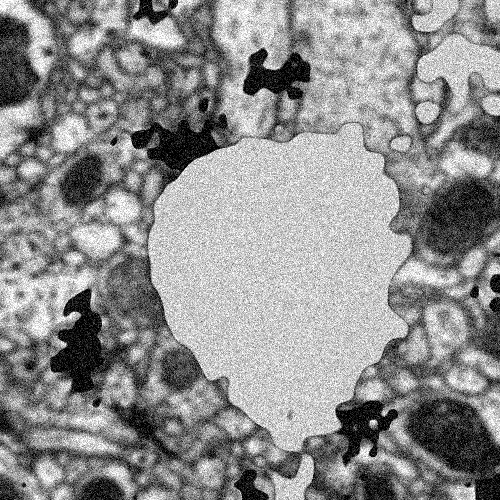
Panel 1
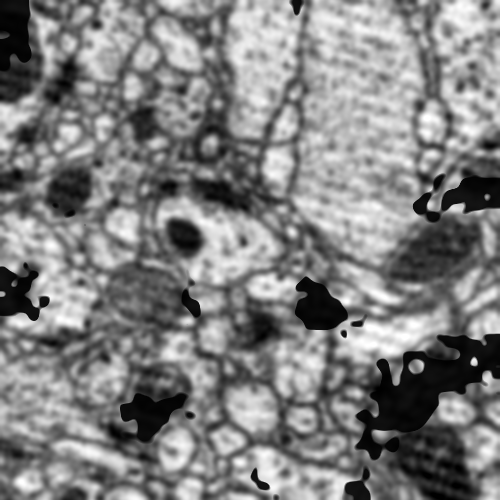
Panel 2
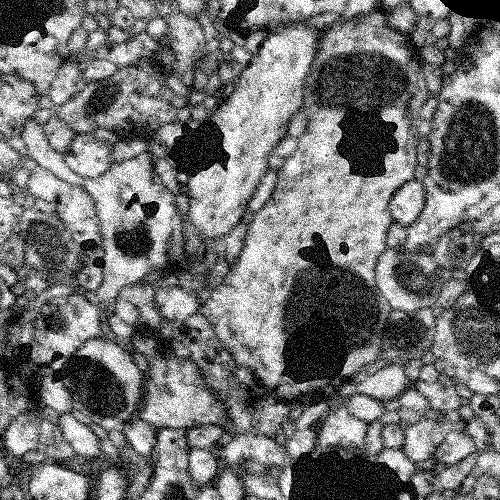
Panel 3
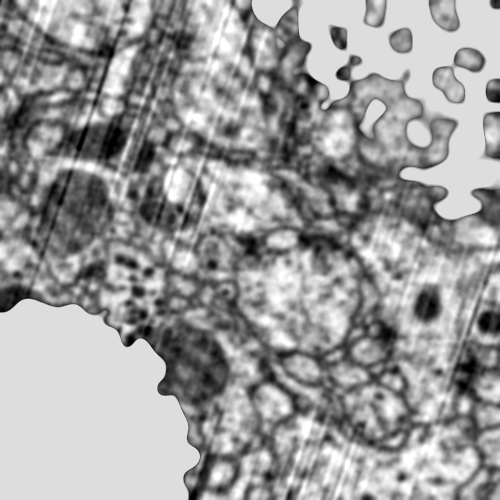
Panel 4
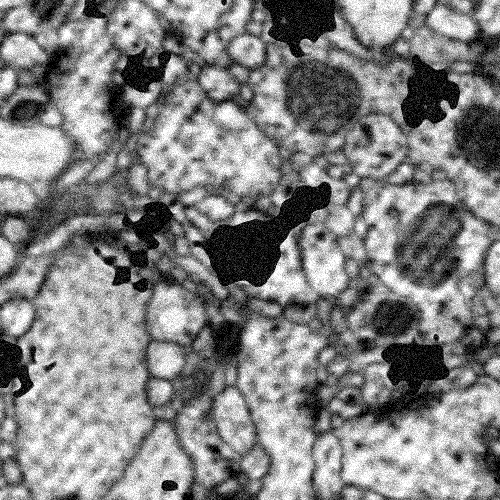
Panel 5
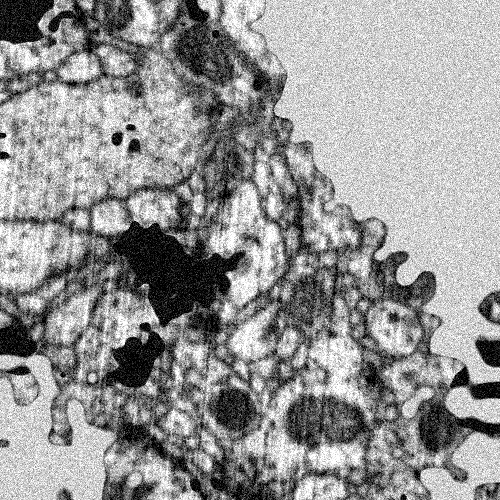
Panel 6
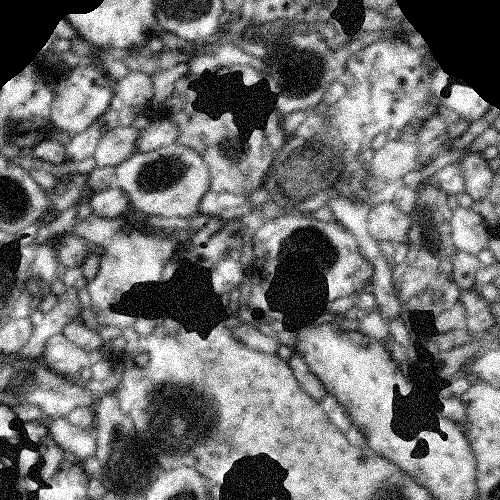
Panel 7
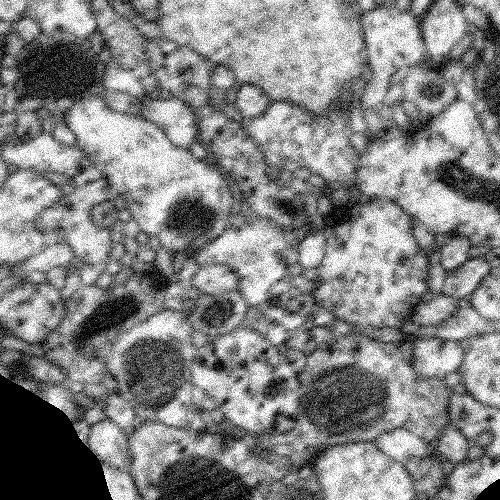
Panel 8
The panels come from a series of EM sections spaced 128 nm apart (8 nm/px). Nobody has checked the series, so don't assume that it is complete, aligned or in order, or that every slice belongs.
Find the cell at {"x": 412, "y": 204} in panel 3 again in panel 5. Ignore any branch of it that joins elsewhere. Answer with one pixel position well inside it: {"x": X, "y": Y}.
{"x": 15, "y": 315}

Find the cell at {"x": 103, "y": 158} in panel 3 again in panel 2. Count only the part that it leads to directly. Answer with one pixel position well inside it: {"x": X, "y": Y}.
{"x": 125, "y": 223}

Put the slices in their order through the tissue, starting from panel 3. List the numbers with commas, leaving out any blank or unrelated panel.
3, 7, 1, 2, 6, 5, 4, 8

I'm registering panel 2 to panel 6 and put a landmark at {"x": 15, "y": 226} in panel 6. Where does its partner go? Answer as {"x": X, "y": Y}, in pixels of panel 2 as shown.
{"x": 297, "y": 30}

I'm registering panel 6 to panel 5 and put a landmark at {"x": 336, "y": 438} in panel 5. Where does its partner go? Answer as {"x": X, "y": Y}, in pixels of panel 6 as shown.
{"x": 104, "y": 405}

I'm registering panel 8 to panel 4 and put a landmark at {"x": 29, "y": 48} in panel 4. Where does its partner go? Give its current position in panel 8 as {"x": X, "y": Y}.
{"x": 2, "y": 294}

